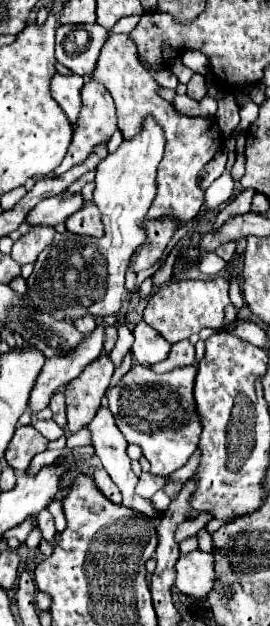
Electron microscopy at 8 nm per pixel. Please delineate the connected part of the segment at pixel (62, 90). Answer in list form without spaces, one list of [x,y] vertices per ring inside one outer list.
[[[55,75],[55,79],[51,81],[53,97],[63,107],[63,111],[67,113],[71,125],[75,125],[75,119],[77,119],[79,109],[81,109],[79,93],[81,93],[83,83],[85,83],[85,79],[79,77],[79,75],[69,75],[69,77]]]

